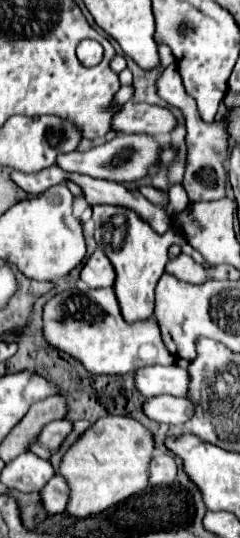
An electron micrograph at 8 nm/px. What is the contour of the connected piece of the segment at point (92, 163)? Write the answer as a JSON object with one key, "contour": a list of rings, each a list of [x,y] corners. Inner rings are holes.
{"contour":[[[117,134],[113,140],[99,144],[87,152],[61,154],[57,158],[57,164],[69,172],[87,174],[87,176],[125,184],[125,182],[141,180],[149,174],[149,170],[155,166],[155,162],[159,162],[159,146],[161,146],[161,142],[157,142],[153,136],[147,136],[147,134]]]}

